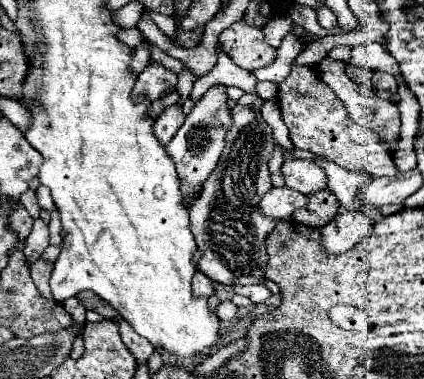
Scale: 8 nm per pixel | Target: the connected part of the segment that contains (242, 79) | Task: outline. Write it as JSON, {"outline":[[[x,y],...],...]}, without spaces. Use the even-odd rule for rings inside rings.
{"outline":[[[218,46],[218,62],[216,62],[216,66],[208,74],[200,76],[194,82],[194,88],[192,88],[190,96],[196,102],[214,84],[226,84],[226,86],[236,86],[236,88],[240,88],[244,92],[254,92],[256,82],[258,80],[256,80],[256,76],[250,70],[240,68],[238,64],[234,64],[234,60],[228,54],[224,54],[224,50]]]}

